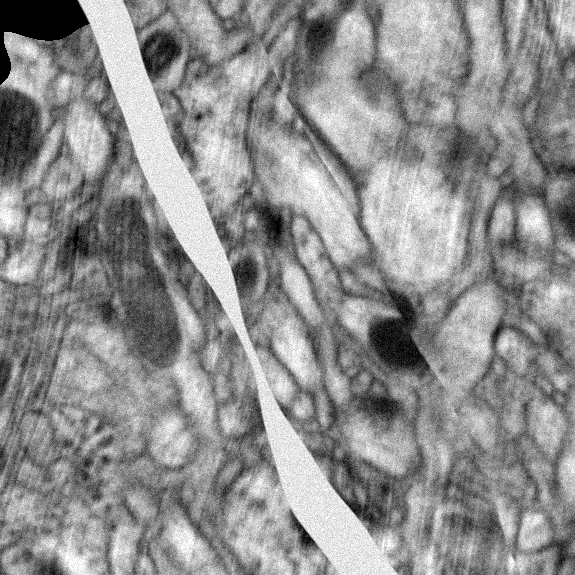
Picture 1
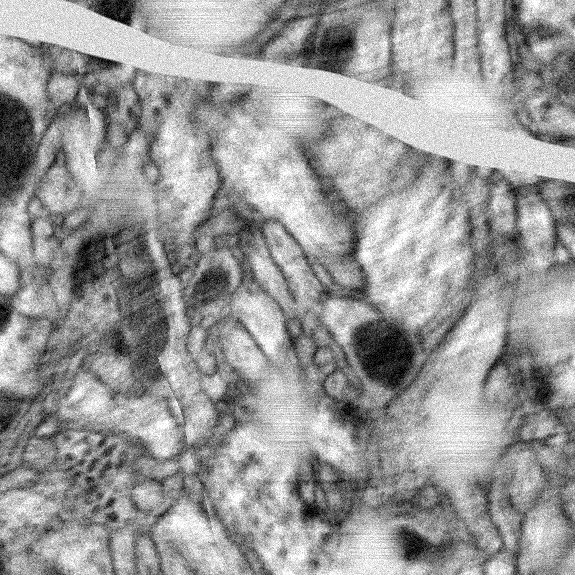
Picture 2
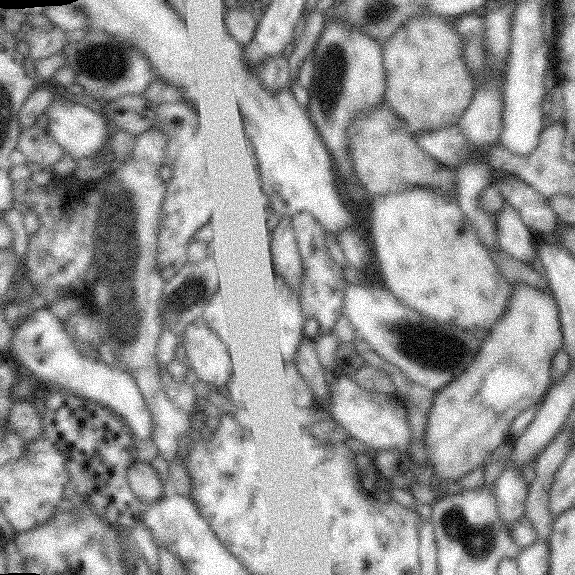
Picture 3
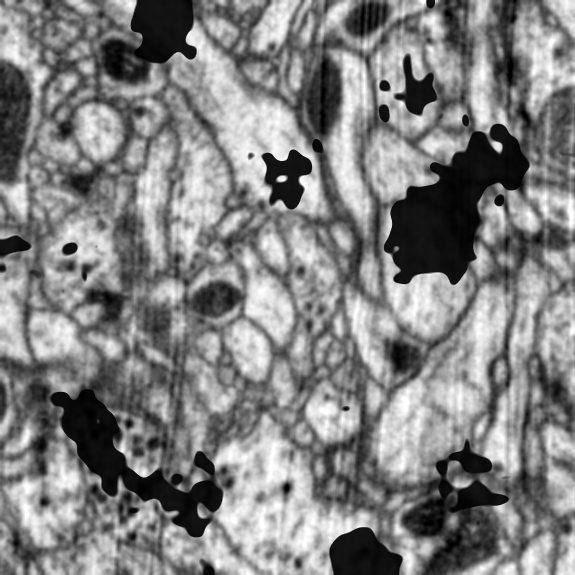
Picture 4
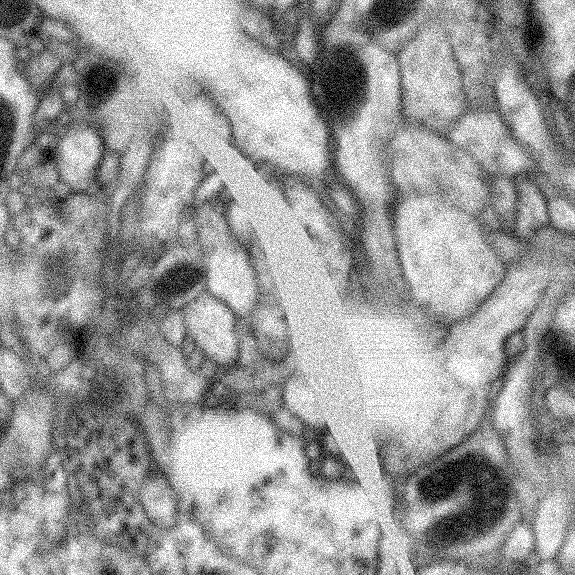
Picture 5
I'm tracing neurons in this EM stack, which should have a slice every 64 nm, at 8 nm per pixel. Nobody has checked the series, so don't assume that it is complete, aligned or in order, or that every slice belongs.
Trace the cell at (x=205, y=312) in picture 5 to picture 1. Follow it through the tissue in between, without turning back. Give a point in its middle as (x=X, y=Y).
(x=280, y=386)

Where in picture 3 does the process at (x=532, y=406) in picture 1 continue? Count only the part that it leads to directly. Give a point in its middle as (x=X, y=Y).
(x=572, y=485)

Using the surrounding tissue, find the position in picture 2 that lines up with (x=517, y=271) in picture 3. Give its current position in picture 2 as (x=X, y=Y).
(x=491, y=246)

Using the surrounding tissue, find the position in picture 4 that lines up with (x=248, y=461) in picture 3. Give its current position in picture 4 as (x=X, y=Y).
(x=272, y=456)

